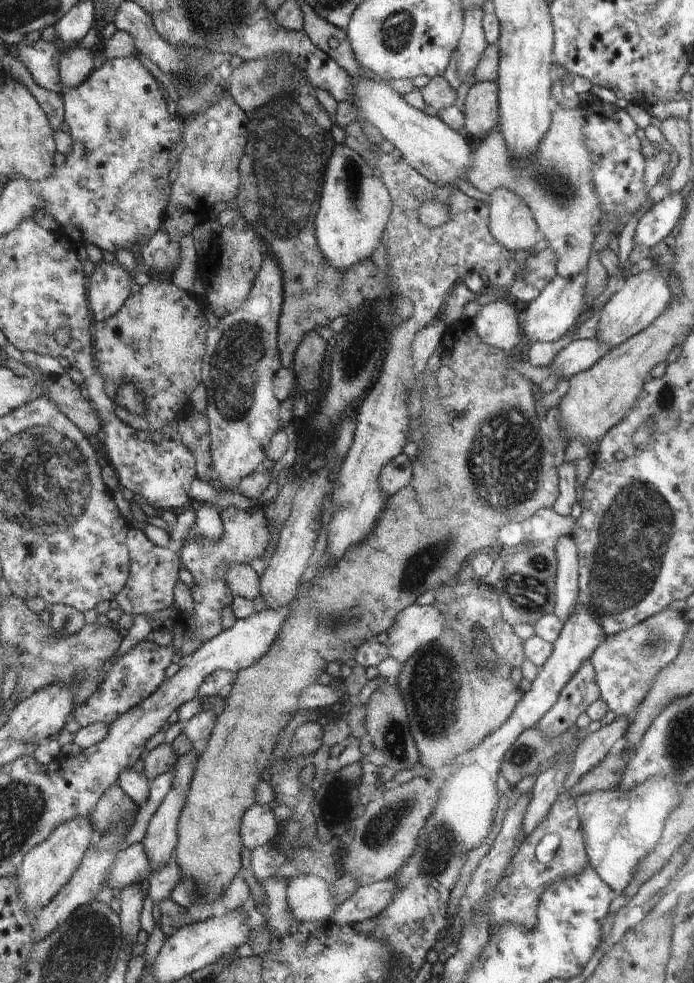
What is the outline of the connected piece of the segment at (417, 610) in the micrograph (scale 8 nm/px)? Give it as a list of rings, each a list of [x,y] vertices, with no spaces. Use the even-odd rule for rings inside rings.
[[[412,603],[399,612],[388,632],[389,656],[398,662],[408,660],[421,646],[436,640],[446,630],[444,607],[440,604]]]

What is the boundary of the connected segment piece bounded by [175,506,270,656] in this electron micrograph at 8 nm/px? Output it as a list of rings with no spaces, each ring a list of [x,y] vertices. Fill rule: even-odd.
[[[224,508],[220,512],[222,520],[226,522],[224,524],[222,536],[218,540],[210,540],[204,535],[194,534],[189,532],[189,536],[175,547],[181,564],[185,569],[188,569],[193,576],[194,584],[191,586],[191,593],[193,596],[194,606],[194,630],[190,631],[188,637],[183,640],[182,653],[183,656],[191,655],[203,642],[218,636],[222,631],[222,608],[231,606],[234,602],[234,593],[228,588],[226,574],[228,569],[234,563],[248,564],[254,558],[261,558],[266,552],[266,546],[270,544],[270,532],[266,525],[266,515],[263,510],[260,512],[244,512],[244,510],[238,510],[238,508]]]

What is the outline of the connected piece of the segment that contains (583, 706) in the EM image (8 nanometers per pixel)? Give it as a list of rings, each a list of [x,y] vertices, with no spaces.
[[[588,660],[560,691],[554,707],[538,722],[538,728],[547,737],[555,737],[574,726],[574,720],[601,698],[595,668]]]

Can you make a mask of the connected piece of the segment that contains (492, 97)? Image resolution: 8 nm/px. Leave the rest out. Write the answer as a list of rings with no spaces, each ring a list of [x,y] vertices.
[[[475,81],[465,98],[464,130],[476,141],[494,130],[500,120],[498,85],[498,81]]]

